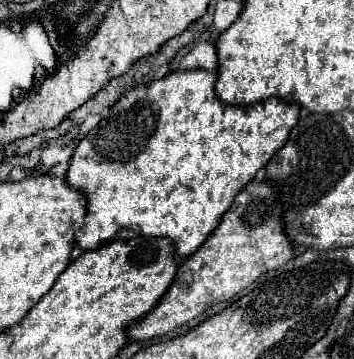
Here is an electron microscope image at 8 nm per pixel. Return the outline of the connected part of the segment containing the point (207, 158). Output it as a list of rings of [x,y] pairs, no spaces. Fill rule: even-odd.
[[[179,70],[179,72],[167,74],[161,80],[155,80],[151,84],[143,84],[139,88],[133,88],[133,98],[123,96],[117,102],[117,106],[113,108],[113,112],[107,114],[105,120],[101,120],[99,126],[95,126],[85,138],[81,138],[79,146],[75,148],[75,152],[71,156],[65,182],[71,188],[85,194],[85,200],[87,200],[85,224],[81,228],[81,234],[75,234],[75,244],[81,250],[95,250],[95,248],[99,248],[111,242],[111,240],[117,240],[117,238],[135,238],[135,236],[155,238],[155,236],[159,236],[159,238],[171,238],[173,240],[177,258],[191,256],[205,242],[205,238],[211,234],[211,230],[217,228],[219,218],[231,206],[233,198],[249,184],[249,180],[255,178],[255,174],[269,162],[269,158],[285,144],[285,140],[289,136],[289,130],[297,124],[297,116],[299,116],[299,104],[283,102],[279,98],[269,98],[269,100],[263,100],[259,104],[239,106],[239,108],[219,102],[215,98],[215,72],[207,72],[207,70]]]

